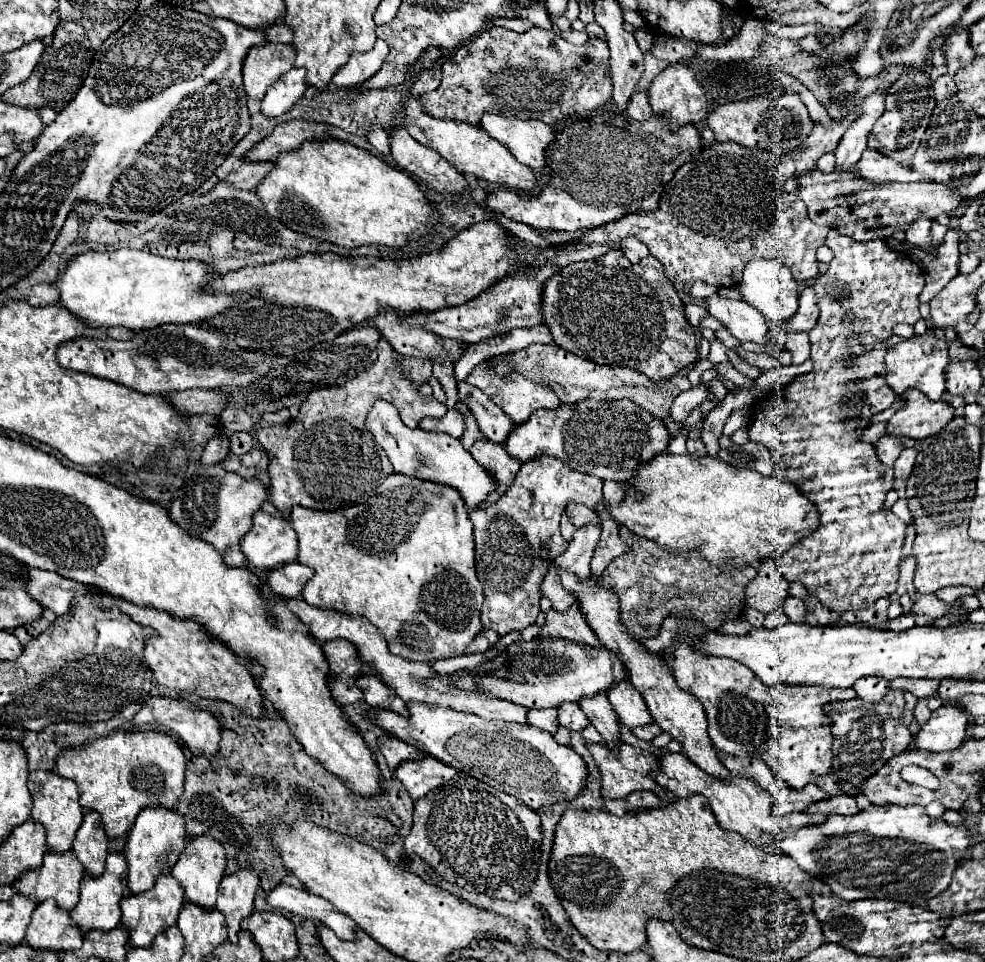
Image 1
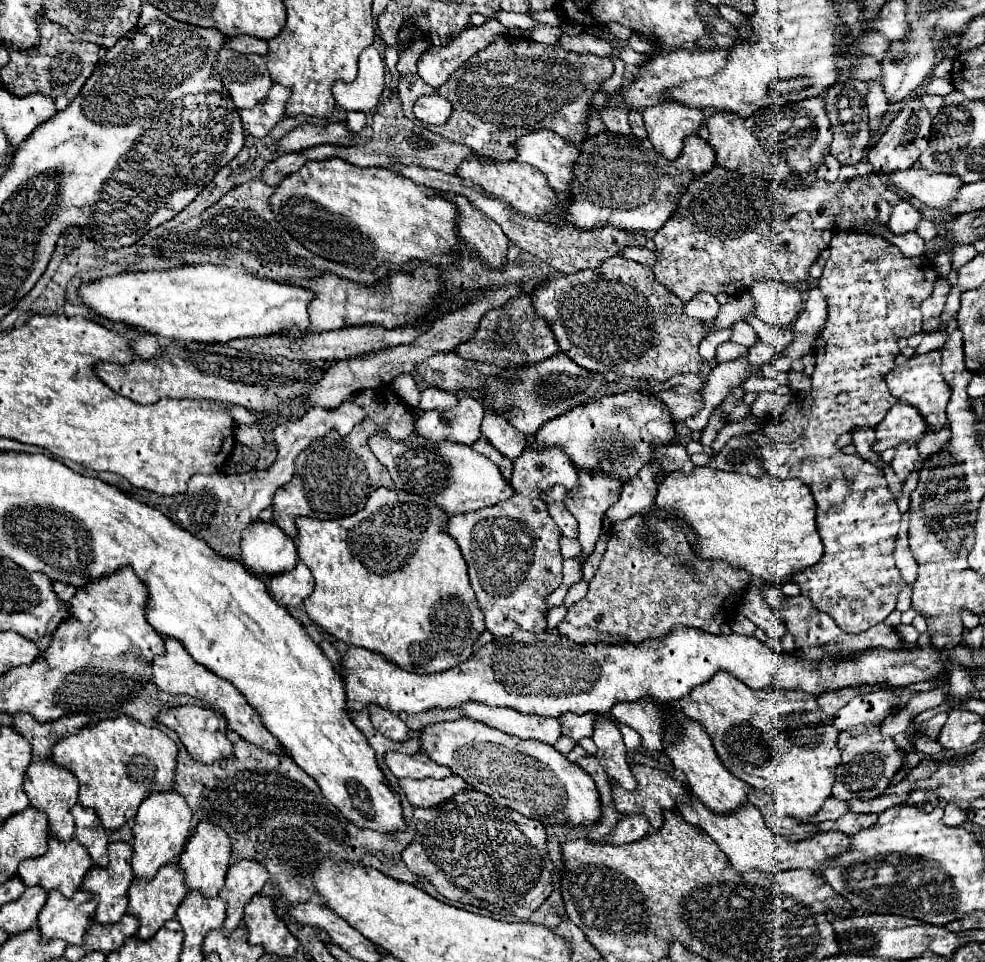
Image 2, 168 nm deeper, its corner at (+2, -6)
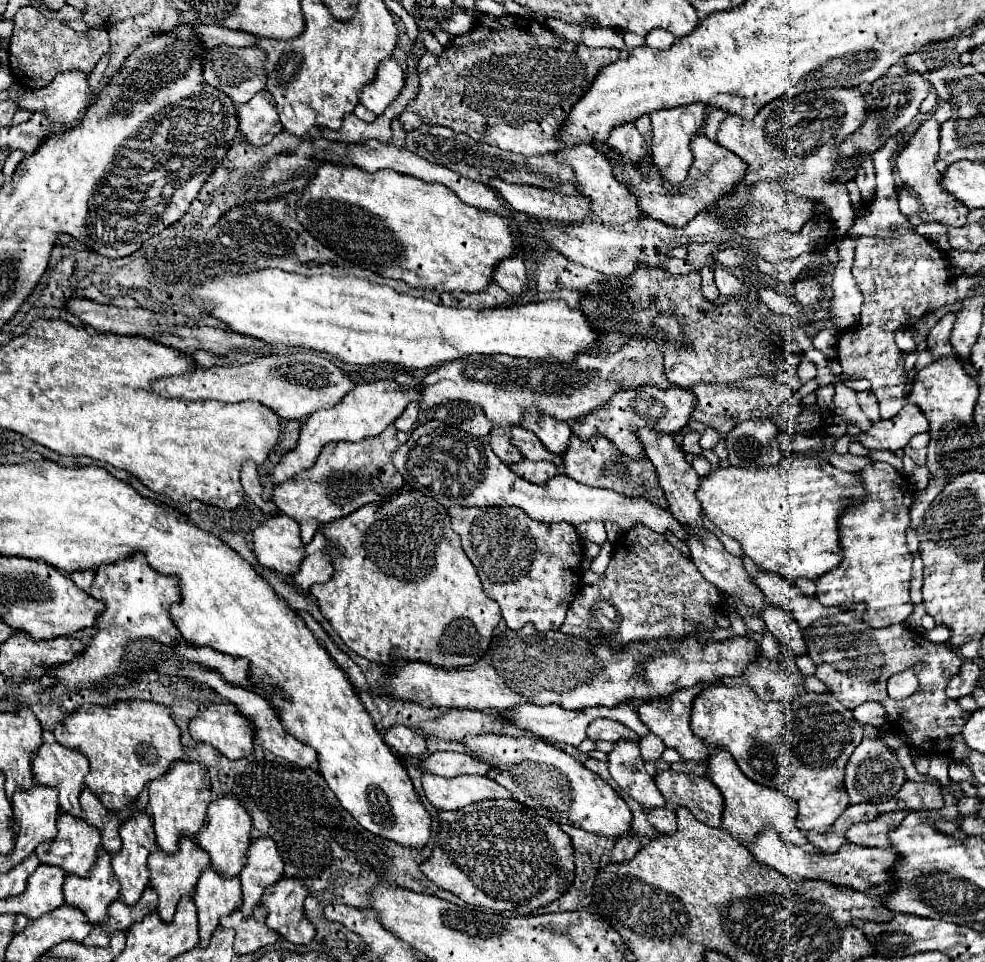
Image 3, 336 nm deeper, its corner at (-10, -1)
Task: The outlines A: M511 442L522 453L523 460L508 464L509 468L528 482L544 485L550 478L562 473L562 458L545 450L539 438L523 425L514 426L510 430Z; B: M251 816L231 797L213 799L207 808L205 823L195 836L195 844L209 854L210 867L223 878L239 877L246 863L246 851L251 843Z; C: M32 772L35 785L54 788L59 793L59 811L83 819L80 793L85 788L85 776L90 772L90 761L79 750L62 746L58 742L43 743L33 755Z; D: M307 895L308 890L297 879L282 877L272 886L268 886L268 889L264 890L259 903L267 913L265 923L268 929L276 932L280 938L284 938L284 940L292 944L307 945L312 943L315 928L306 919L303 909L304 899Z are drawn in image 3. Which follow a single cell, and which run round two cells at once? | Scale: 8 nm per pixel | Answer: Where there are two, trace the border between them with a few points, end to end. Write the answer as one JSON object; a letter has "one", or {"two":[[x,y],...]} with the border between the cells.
{"A":{"two":[[523,459],[552,461],[561,467]]},"B":"one","C":"one","D":"one"}

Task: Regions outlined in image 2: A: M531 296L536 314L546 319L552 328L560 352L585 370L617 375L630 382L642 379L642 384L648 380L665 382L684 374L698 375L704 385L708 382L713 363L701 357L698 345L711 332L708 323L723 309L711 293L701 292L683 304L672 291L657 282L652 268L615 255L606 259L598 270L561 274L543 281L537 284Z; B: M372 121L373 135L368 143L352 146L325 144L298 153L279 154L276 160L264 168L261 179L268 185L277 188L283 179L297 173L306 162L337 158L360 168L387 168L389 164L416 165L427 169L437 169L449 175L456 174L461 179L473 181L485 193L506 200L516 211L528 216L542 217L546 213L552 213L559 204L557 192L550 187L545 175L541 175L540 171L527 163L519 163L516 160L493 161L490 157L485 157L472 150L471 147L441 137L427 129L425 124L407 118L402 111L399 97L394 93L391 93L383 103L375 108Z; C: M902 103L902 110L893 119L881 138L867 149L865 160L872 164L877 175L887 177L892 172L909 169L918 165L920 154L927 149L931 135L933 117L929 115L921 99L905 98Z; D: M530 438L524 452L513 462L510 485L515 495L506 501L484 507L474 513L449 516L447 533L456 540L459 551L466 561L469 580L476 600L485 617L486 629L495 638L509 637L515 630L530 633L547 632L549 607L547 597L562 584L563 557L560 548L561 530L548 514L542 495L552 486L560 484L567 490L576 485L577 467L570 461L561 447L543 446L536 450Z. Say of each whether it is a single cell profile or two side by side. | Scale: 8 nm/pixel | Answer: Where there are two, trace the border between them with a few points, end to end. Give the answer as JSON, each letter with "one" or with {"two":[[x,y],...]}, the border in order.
{"A":{"two":[[683,304],[682,310],[686,314],[707,323]]},"B":{"two":[[493,161],[488,162],[474,158],[465,159],[455,173]]},"C":"one","D":"one"}

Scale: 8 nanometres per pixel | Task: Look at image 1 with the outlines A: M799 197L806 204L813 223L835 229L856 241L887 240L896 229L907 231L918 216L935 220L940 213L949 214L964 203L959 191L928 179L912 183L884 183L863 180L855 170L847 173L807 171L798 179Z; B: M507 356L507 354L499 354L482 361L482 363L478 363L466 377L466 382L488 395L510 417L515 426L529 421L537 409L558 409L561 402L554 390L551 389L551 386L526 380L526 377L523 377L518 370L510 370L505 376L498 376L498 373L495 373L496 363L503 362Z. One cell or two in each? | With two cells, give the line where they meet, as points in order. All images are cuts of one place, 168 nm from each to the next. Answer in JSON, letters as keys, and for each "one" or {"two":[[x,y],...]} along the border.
{"A":"one","B":"one"}

